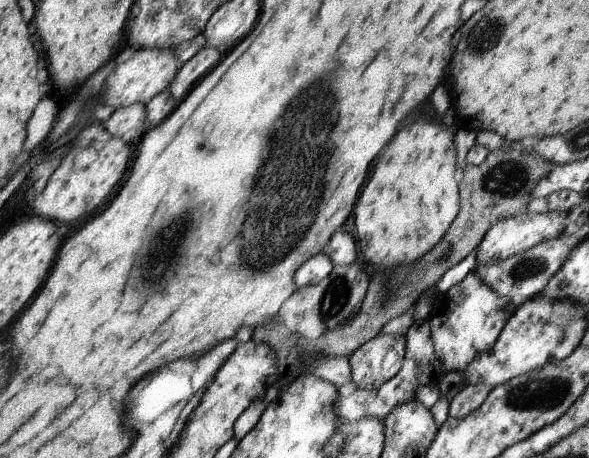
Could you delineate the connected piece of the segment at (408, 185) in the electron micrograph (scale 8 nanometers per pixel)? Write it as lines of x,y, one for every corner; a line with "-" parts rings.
418,119
406,129
400,129
400,135
392,139
392,143
384,149
384,155
376,161
372,179
368,181
368,187
364,187
364,195
360,195
360,207
356,207
354,215
360,251
366,257
366,265
382,270
411,264
434,249
454,224
462,203
458,183
454,181
457,149
452,137
455,129
455,126
446,129
446,122
442,119
436,123

